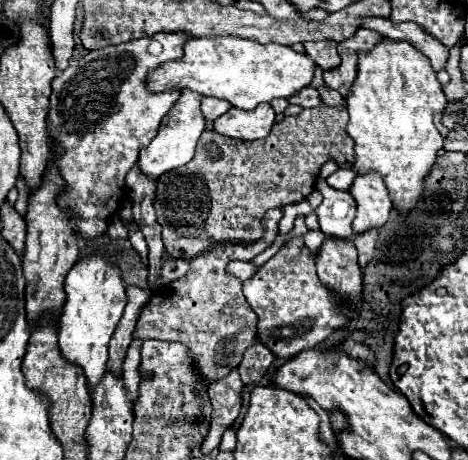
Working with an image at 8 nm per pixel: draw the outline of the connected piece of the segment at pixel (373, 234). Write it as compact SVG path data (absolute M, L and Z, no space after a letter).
M370 229L370 233L362 233L354 237L354 245L358 249L358 263L360 267L366 267L372 257L374 257L374 249L376 249L376 241L378 241L378 231Z

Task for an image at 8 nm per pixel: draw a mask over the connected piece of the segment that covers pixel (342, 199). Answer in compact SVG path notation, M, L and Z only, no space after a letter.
M318 179L316 189L322 193L324 201L316 209L320 231L328 237L352 237L352 219L356 217L356 201L348 191L330 187L324 179Z

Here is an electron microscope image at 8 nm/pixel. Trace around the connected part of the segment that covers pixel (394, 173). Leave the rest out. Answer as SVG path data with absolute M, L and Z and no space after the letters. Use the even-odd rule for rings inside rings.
M382 39L372 51L358 53L358 77L354 81L352 93L346 97L348 103L348 135L354 139L354 165L352 169L358 175L378 173L384 179L384 185L390 191L394 211L398 215L408 215L424 193L424 181L436 163L438 151L444 147L444 137L434 125L434 115L446 107L446 95L442 85L436 79L436 71L430 69L428 57L408 43Z

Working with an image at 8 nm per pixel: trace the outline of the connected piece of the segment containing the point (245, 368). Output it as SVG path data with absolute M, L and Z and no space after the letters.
M254 341L242 357L242 363L238 365L240 371L240 379L244 383L256 383L262 379L262 375L266 373L266 369L272 365L274 355L272 351L262 343L262 341Z

